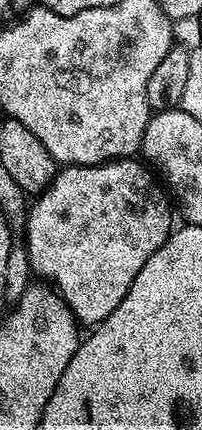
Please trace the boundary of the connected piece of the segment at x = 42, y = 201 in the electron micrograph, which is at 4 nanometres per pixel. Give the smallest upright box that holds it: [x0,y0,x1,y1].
[23,157,175,328]

